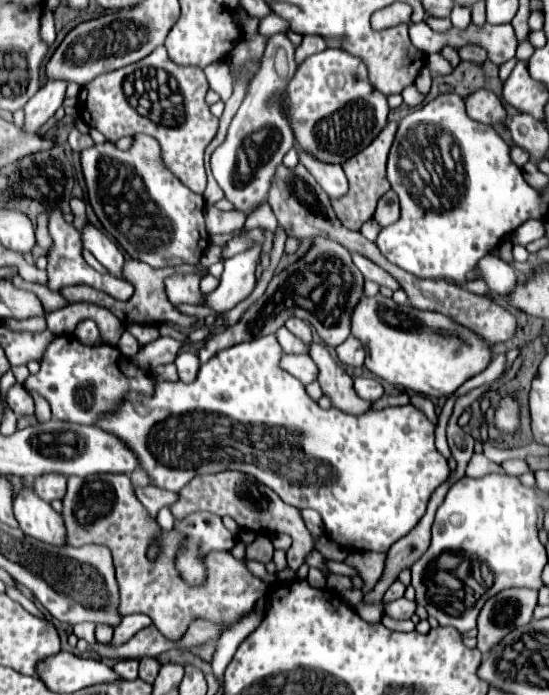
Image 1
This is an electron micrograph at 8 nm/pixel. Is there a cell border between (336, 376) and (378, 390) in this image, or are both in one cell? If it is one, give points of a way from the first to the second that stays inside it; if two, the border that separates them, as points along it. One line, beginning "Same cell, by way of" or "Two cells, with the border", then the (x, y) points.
Two cells, with the border (354, 378), (353, 388), (356, 392), (356, 395), (358, 395), (360, 399), (369, 401), (371, 404)

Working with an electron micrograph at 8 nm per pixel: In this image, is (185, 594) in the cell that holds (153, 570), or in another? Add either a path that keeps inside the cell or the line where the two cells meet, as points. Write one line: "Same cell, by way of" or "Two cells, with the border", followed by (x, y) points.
Same cell, by way of (167, 581)

